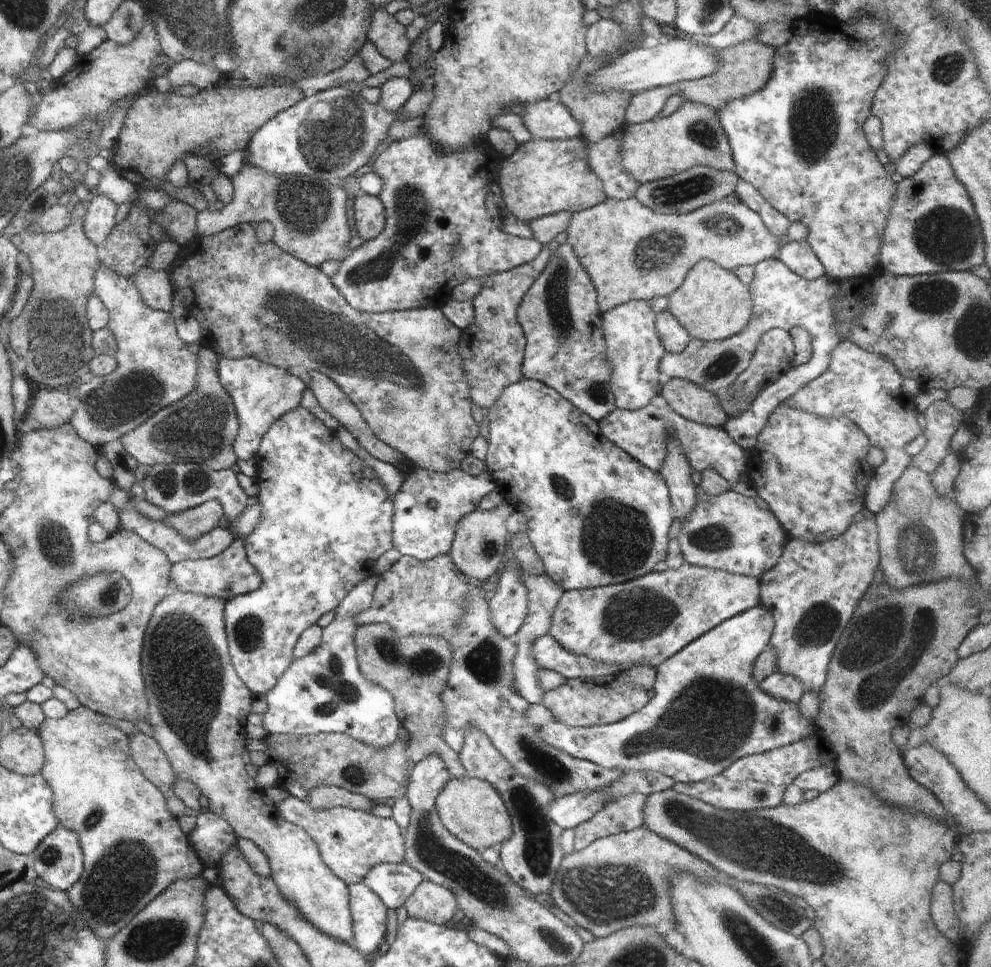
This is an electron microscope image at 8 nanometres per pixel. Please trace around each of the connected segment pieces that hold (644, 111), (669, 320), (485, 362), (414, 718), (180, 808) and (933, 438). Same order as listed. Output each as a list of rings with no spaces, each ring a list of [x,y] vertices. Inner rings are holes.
[[[666,85],[633,94],[627,106],[626,122],[643,123],[658,116],[672,93],[671,86]]]
[[[667,310],[655,316],[655,327],[663,347],[672,354],[681,353],[690,342],[688,331]]]
[[[543,245],[533,261],[519,264],[504,272],[489,274],[482,282],[482,289],[473,298],[475,317],[472,324],[461,331],[459,353],[464,359],[466,378],[471,384],[471,397],[484,412],[499,400],[507,386],[525,378],[522,365],[525,357],[525,334],[517,319],[517,310],[531,284],[548,264],[554,245]]]
[[[370,623],[359,626],[355,634],[357,661],[362,674],[380,683],[392,695],[397,717],[412,739],[408,755],[414,764],[428,755],[437,754],[444,762],[452,779],[465,774],[459,754],[443,739],[447,714],[441,694],[445,689],[451,665],[451,644],[434,635],[400,637],[388,624]]]
[[[142,731],[129,738],[132,759],[144,774],[144,777],[162,791],[168,810],[176,818],[184,815],[198,815],[198,812],[187,807],[173,791],[173,785],[178,781],[178,778],[166,753],[156,740],[145,735]]]
[[[946,400],[929,404],[923,412],[926,419],[924,434],[927,438],[927,445],[922,452],[911,457],[910,465],[931,475],[947,458],[952,435],[962,422],[965,422],[963,413]]]

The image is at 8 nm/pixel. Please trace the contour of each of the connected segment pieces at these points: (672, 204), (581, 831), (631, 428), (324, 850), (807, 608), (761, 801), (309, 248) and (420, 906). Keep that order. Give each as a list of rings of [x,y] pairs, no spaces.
[[[696,165],[668,178],[639,184],[634,193],[636,200],[660,214],[686,214],[701,206],[726,198],[733,198],[734,185],[740,179],[734,172],[719,171],[704,165]]]
[[[636,793],[609,802],[596,816],[579,824],[575,830],[574,850],[586,848],[592,841],[637,829],[643,825],[642,807],[646,795]]]
[[[650,402],[641,409],[618,409],[598,421],[601,433],[616,446],[631,454],[650,470],[660,472],[669,452],[667,439],[675,437],[692,471],[702,472],[712,467],[730,484],[736,484],[742,471],[747,471],[746,451],[740,448],[724,428],[707,427],[676,414],[665,403]]]
[[[290,795],[277,808],[277,814],[285,821],[303,828],[317,844],[324,864],[349,887],[362,883],[365,874],[378,863],[404,863],[405,838],[392,817],[379,817],[370,811],[346,807],[316,810],[303,800]]]
[[[862,517],[856,519],[855,522],[848,527],[848,530],[844,531],[844,534],[823,543],[805,543],[795,537],[789,537],[778,564],[773,566],[770,570],[768,570],[768,572],[764,572],[764,574],[762,574],[759,578],[761,605],[773,614],[775,620],[774,632],[769,640],[769,645],[775,650],[775,657],[777,658],[775,670],[780,671],[785,675],[792,675],[793,677],[796,677],[804,685],[805,692],[814,691],[815,693],[818,693],[822,688],[822,685],[827,679],[827,670],[830,658],[832,658],[834,649],[838,646],[838,641],[840,640],[842,631],[846,628],[848,621],[851,619],[852,613],[854,612],[860,597],[867,591],[870,583],[872,583],[877,576],[879,576],[879,562],[881,561],[881,556],[879,553],[877,538],[877,524],[872,522],[872,520]]]
[[[723,774],[708,777],[700,782],[681,783],[676,781],[673,789],[677,793],[687,794],[719,809],[734,812],[757,811],[782,804],[785,787],[761,783],[760,781],[736,782],[728,780]]]
[[[244,164],[233,179],[233,189],[234,200],[225,204],[222,210],[198,212],[198,235],[211,237],[244,221],[251,225],[270,222],[274,227],[272,242],[313,267],[320,267],[328,259],[339,260],[339,254],[347,249],[348,241],[352,238],[346,218],[349,191],[337,188],[336,182],[328,177],[318,179],[305,175],[277,175]]]
[[[424,879],[412,896],[408,897],[404,908],[410,918],[445,925],[446,922],[452,921],[457,902],[451,890]]]

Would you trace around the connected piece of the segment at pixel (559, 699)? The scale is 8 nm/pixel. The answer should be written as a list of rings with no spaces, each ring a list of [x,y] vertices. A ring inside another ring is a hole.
[[[604,675],[595,679],[591,678],[573,678],[566,679],[564,684],[556,688],[547,690],[543,696],[541,704],[546,706],[556,716],[561,723],[573,727],[591,727],[594,725],[603,725],[608,723],[615,723],[633,712],[640,710],[648,701],[648,689],[636,681],[627,679],[626,675]]]

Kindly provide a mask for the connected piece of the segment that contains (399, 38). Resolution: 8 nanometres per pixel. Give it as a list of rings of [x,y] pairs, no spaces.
[[[378,8],[374,12],[367,37],[378,49],[378,52],[393,63],[407,60],[412,44],[407,30],[403,24],[400,24],[382,8]]]

